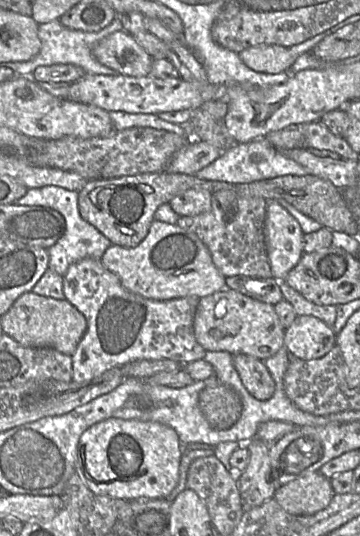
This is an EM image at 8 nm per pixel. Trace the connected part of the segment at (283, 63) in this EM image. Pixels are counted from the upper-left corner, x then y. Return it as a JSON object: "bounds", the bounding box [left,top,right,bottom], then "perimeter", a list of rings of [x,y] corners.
{"bounds":[239,44,299,74],"perimeter":[[[272,44],[246,48],[239,53],[239,56],[250,69],[268,74],[290,71],[299,57],[287,47]]]}

